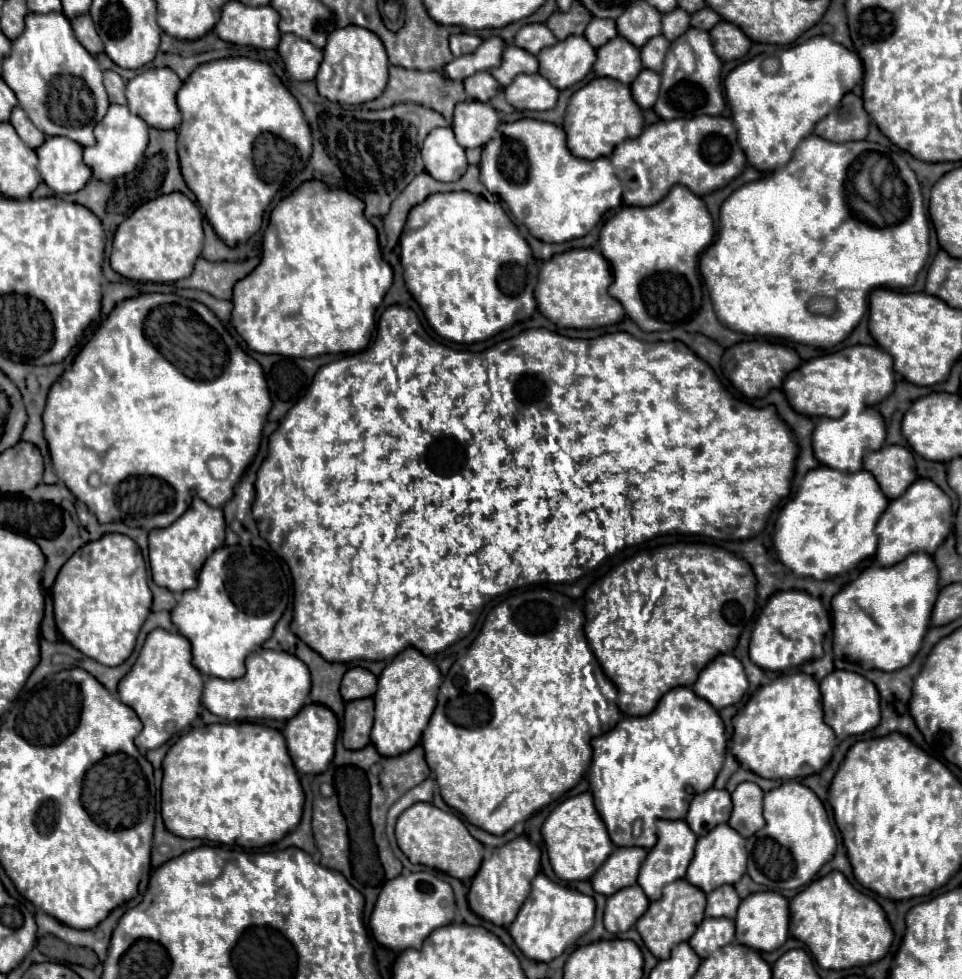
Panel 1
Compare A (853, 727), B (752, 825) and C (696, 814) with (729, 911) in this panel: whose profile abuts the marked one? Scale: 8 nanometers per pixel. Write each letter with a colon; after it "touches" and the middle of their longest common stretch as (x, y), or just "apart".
A: apart
B: apart
C: apart

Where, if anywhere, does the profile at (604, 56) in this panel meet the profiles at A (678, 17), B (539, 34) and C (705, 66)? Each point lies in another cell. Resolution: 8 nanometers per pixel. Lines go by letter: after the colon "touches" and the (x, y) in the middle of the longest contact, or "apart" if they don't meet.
A: apart
B: apart
C: apart

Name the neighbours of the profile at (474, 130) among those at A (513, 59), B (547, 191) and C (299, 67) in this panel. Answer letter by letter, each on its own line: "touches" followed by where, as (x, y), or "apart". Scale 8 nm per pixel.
A: apart
B: touches (495, 135)
C: apart

